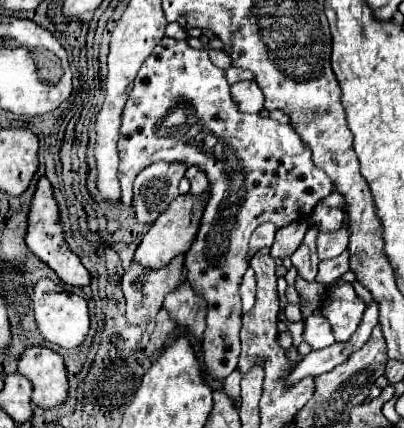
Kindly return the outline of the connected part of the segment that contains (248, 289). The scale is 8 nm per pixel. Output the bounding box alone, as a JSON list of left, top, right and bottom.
[239,269,256,312]

